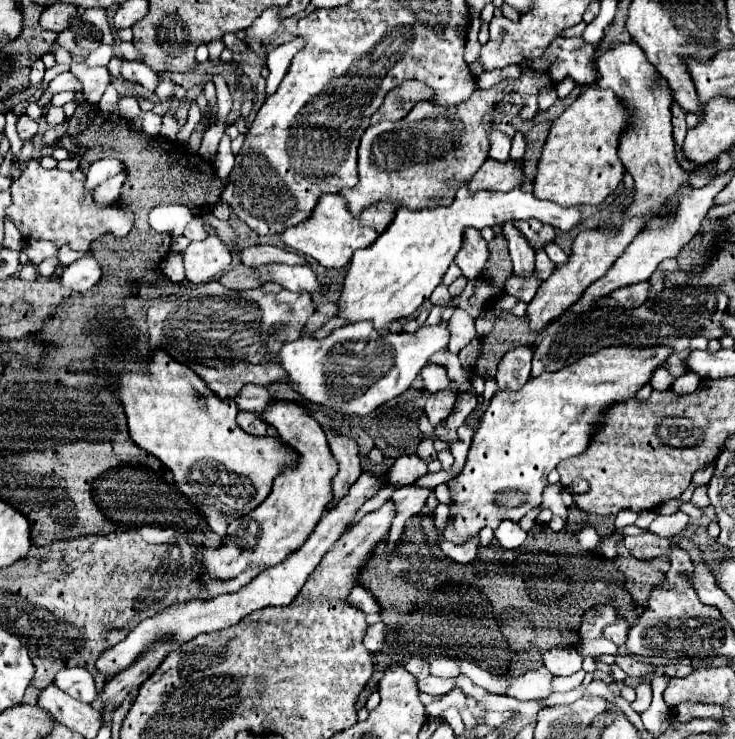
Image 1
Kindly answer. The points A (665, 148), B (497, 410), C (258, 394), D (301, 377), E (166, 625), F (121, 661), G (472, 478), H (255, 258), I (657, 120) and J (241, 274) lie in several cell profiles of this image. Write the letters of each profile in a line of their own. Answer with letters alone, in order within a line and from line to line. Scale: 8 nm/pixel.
A I
B G
C
D
E F
H
J

